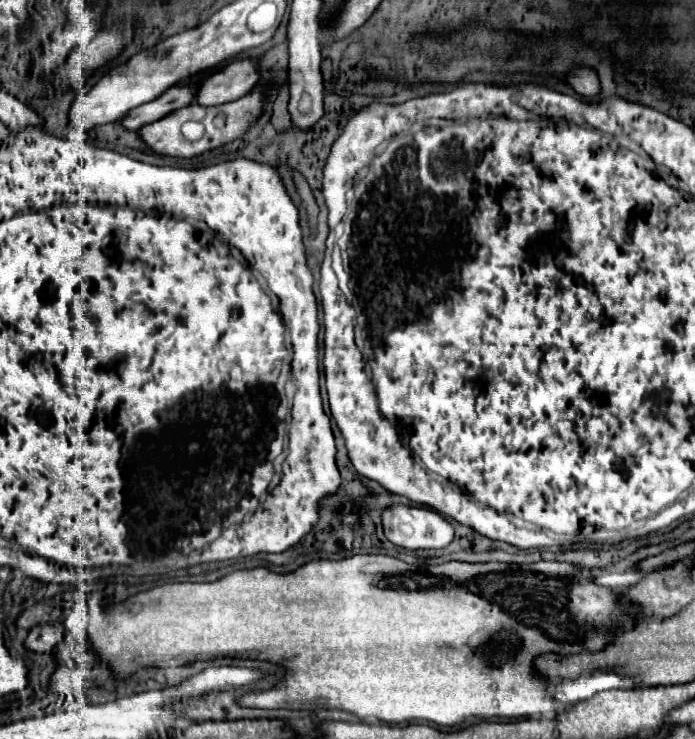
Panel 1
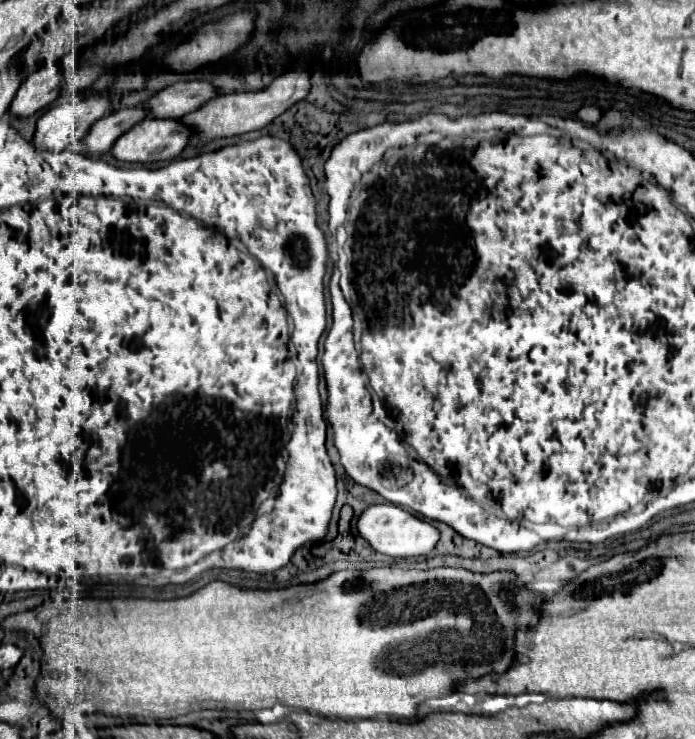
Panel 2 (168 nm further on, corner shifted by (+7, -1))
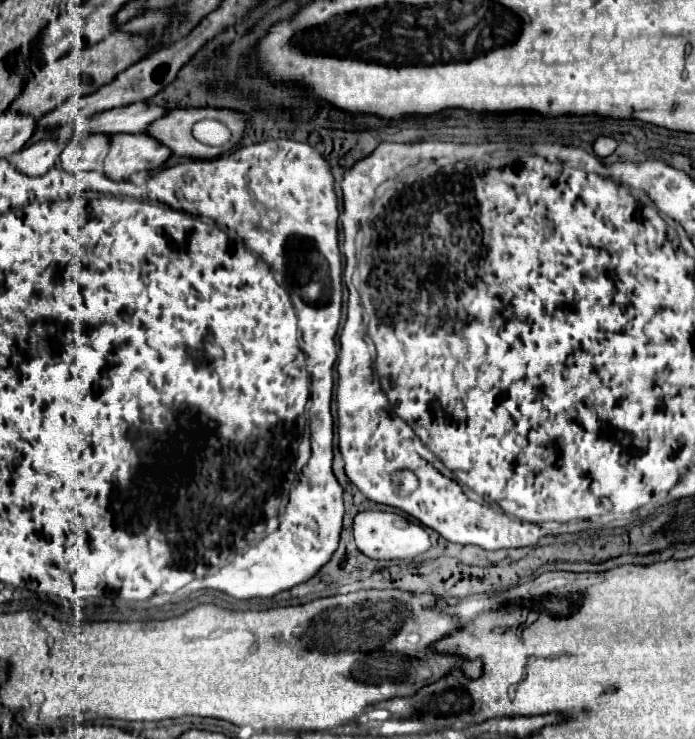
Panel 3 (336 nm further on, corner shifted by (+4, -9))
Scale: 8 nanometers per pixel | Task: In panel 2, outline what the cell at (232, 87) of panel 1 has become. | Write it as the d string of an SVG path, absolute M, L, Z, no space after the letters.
M205 80L175 82L151 96L145 104L153 108L155 118L181 118L199 110L215 96L219 96L219 92Z

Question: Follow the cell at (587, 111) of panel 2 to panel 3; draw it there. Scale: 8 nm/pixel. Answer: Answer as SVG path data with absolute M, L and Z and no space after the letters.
M601 136L593 144L593 151L599 158L604 159L610 156L617 146L618 144L613 138Z

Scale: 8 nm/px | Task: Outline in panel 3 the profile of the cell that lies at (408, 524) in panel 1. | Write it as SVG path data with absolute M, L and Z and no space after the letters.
M366 510L354 518L354 542L358 550L372 560L396 560L396 558L414 558L430 548L430 538L426 530L400 514Z

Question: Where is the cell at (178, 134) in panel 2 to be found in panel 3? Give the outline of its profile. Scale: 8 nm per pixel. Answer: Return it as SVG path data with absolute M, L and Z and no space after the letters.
M116 134L104 158L104 174L114 182L128 180L134 172L150 172L168 160L170 152L148 134Z

